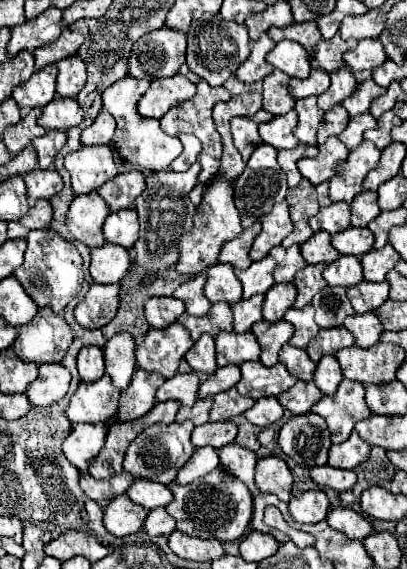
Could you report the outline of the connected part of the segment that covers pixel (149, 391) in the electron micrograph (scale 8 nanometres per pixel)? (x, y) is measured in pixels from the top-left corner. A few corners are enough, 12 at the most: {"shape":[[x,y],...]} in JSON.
{"shape":[[135,369],[117,417],[133,421],[155,407],[161,373]]}

